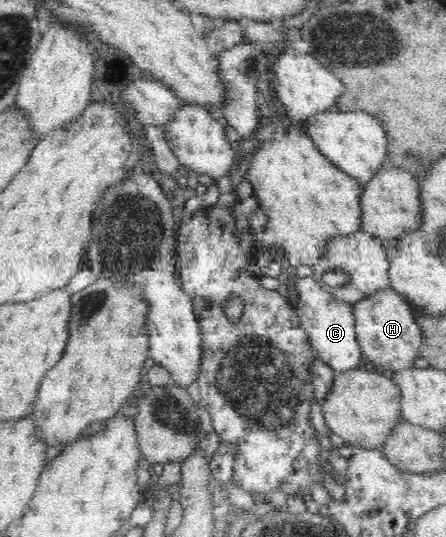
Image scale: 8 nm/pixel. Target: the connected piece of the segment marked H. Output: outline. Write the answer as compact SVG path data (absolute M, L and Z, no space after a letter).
M392 288L379 291L378 294L368 297L353 307L357 319L358 340L365 355L365 362L388 374L416 368L416 359L423 355L425 331L417 323L414 307Z

